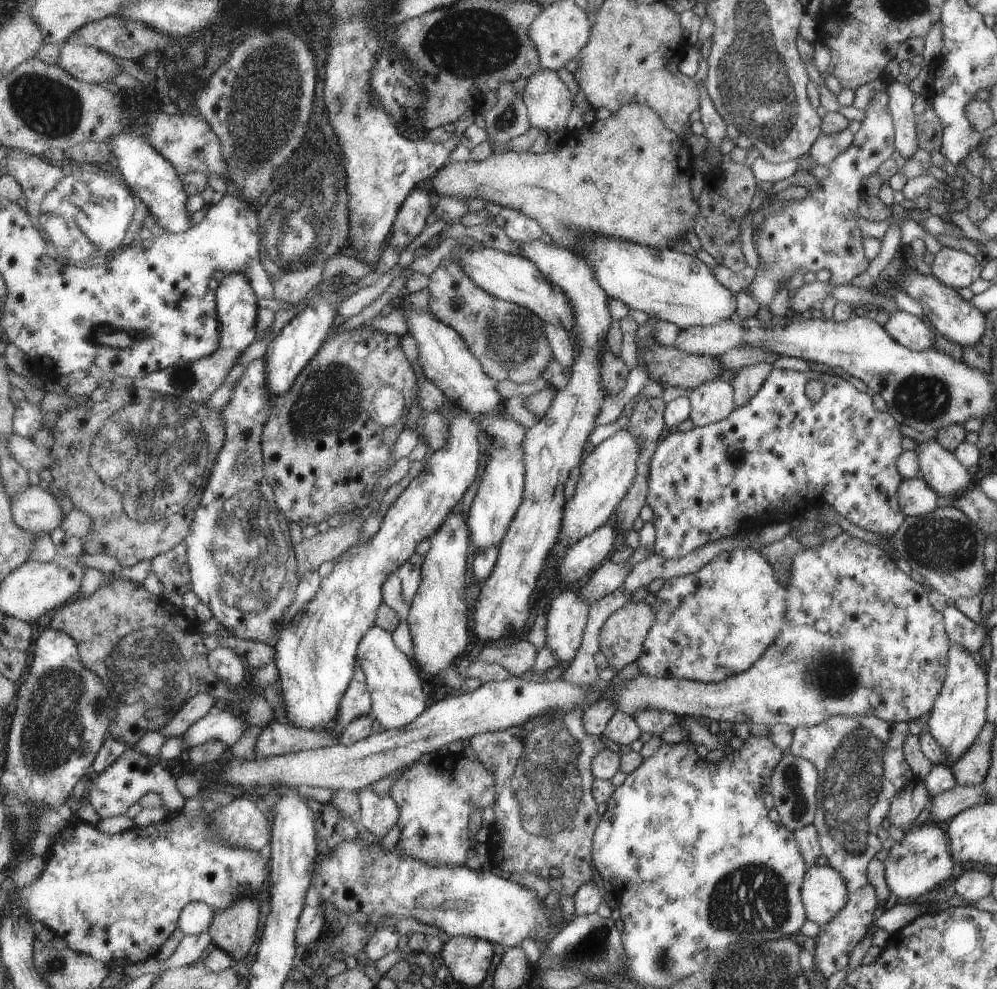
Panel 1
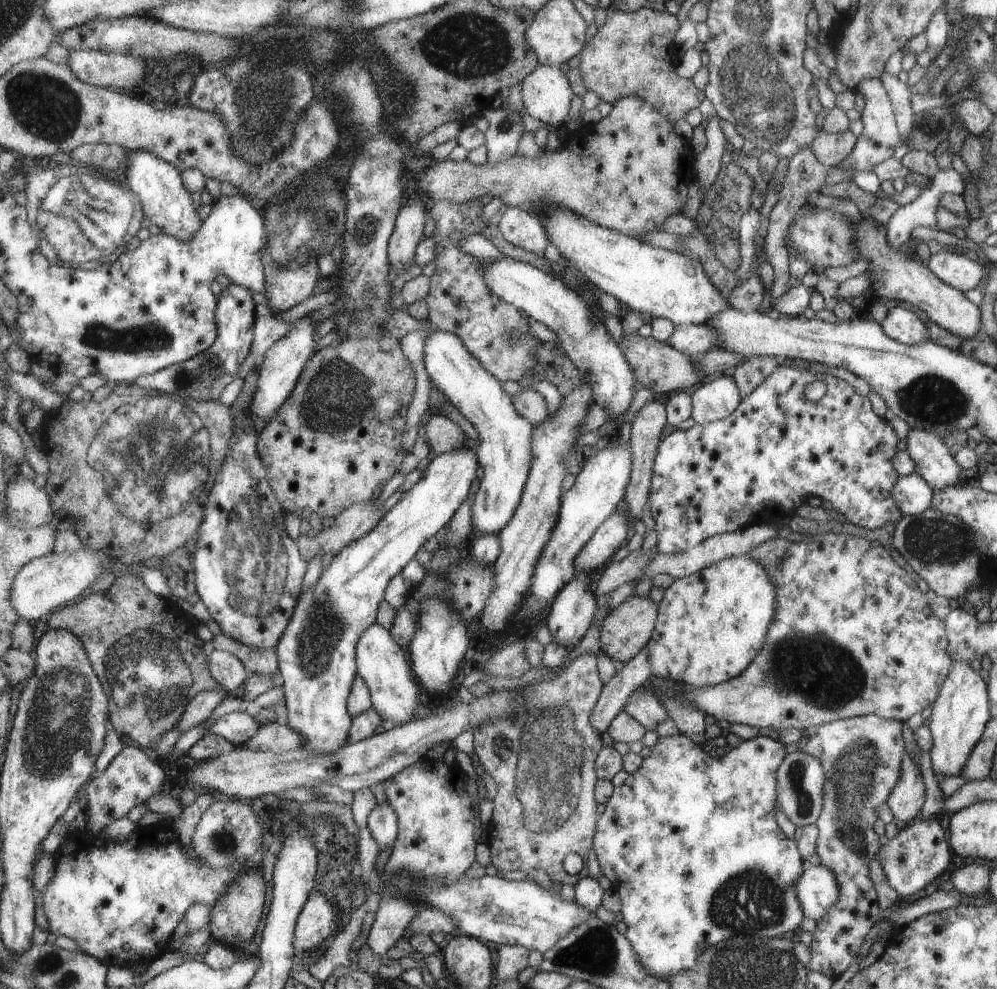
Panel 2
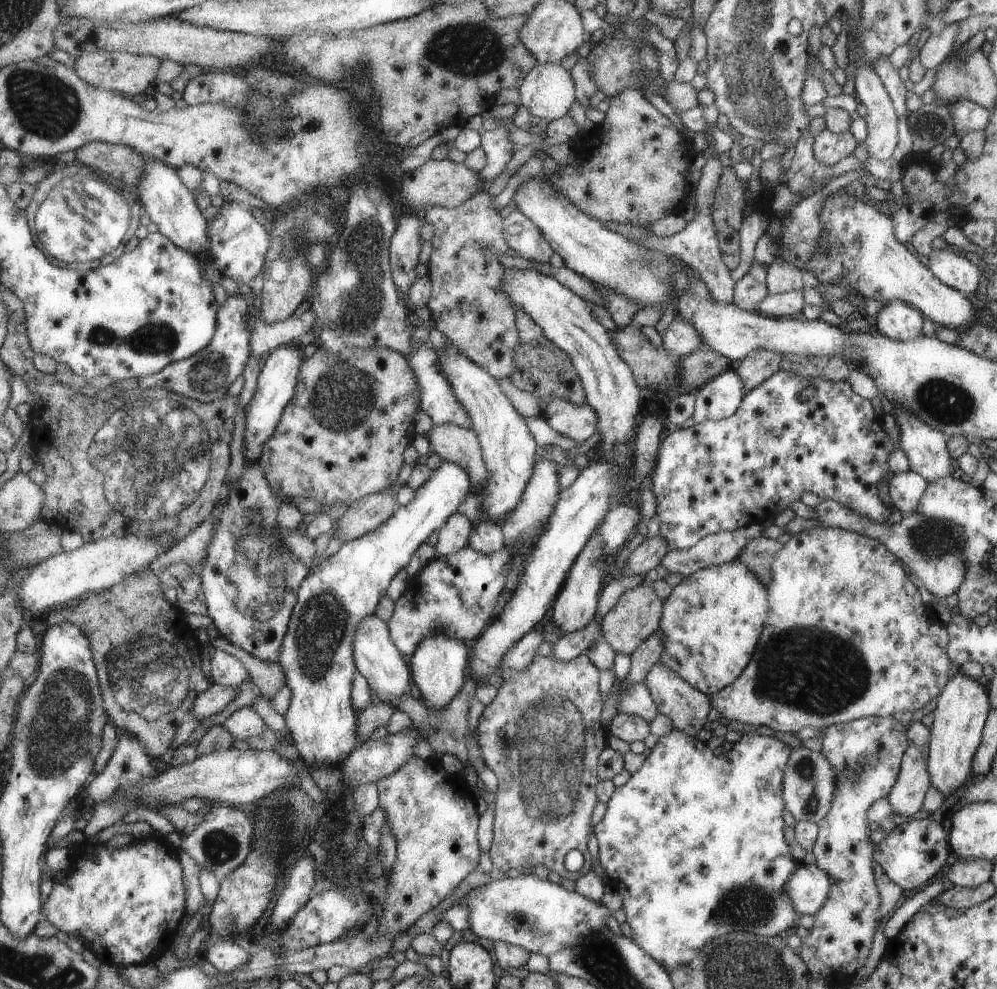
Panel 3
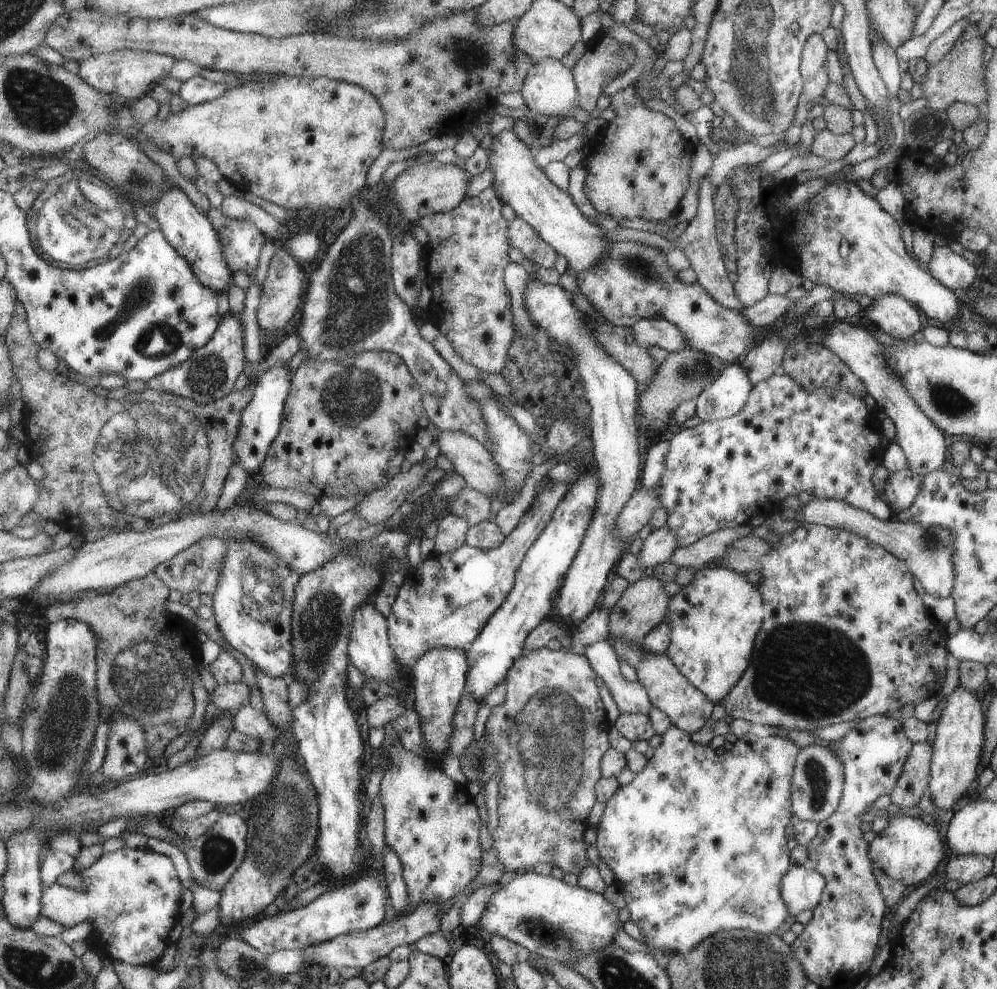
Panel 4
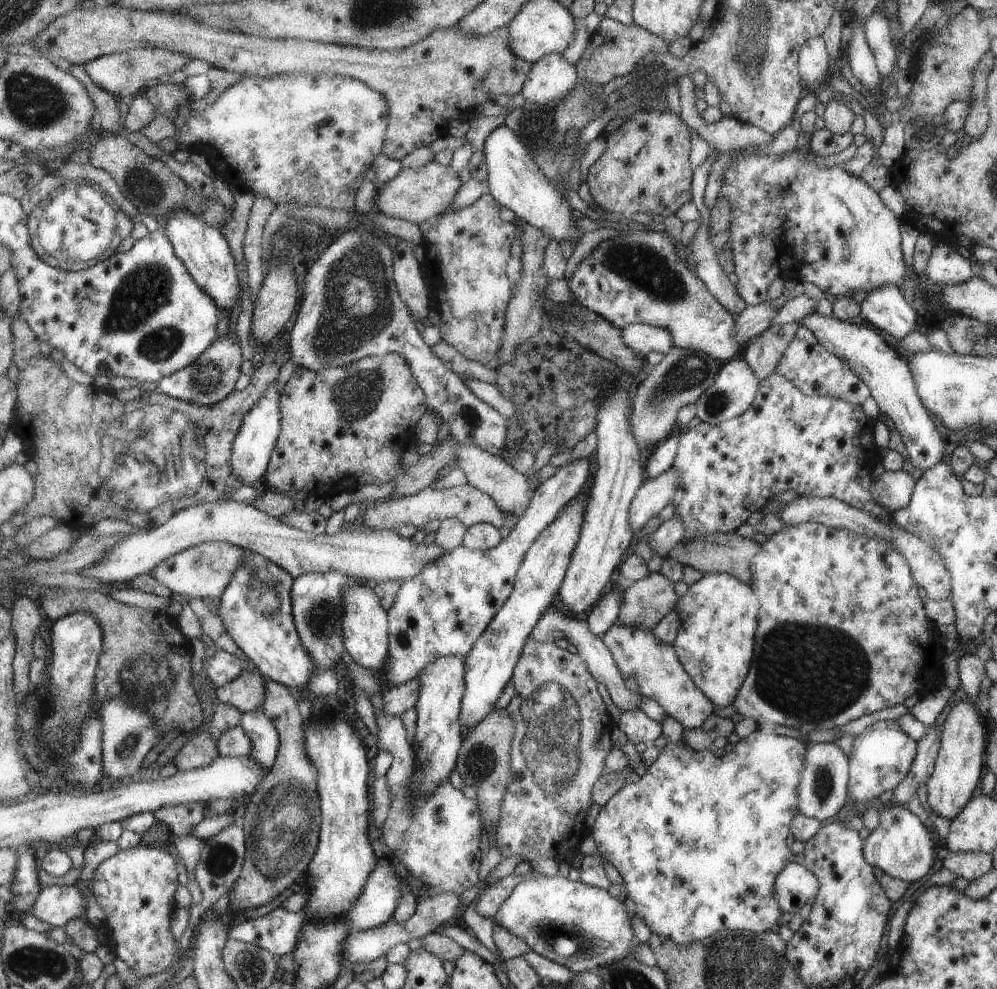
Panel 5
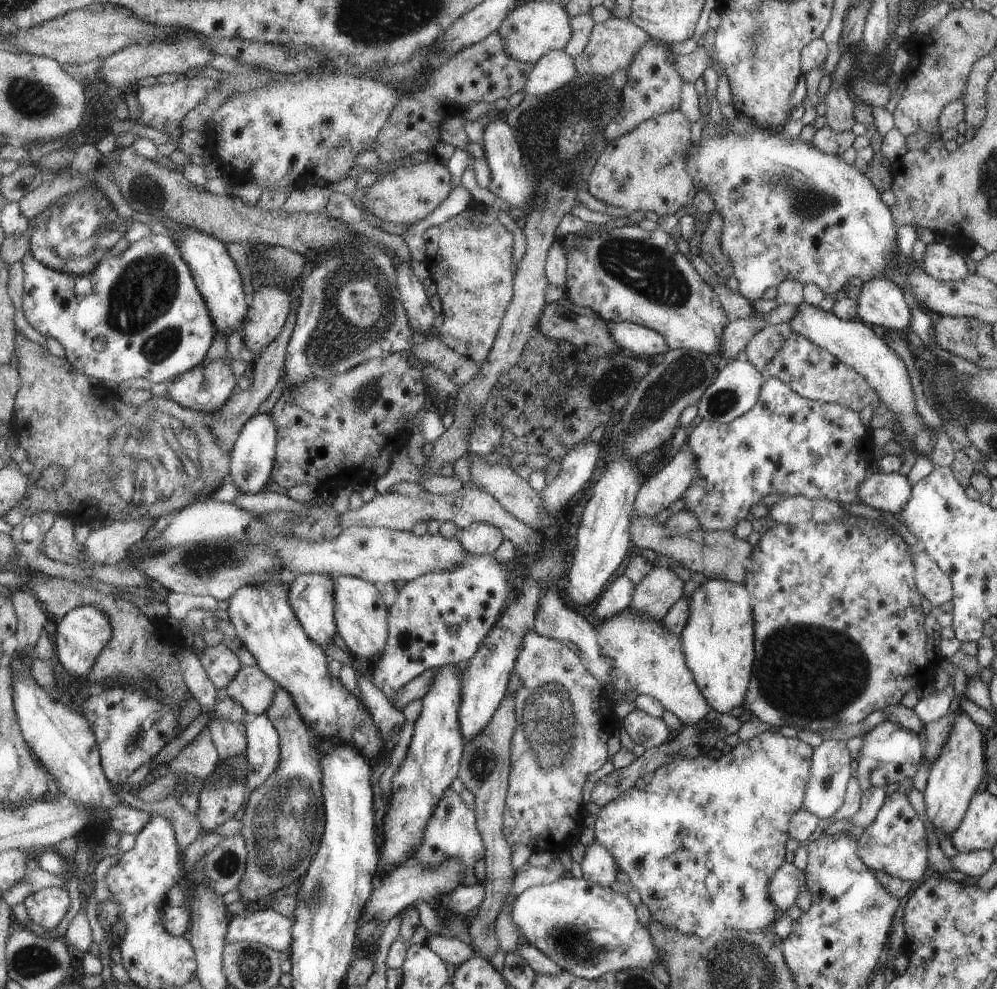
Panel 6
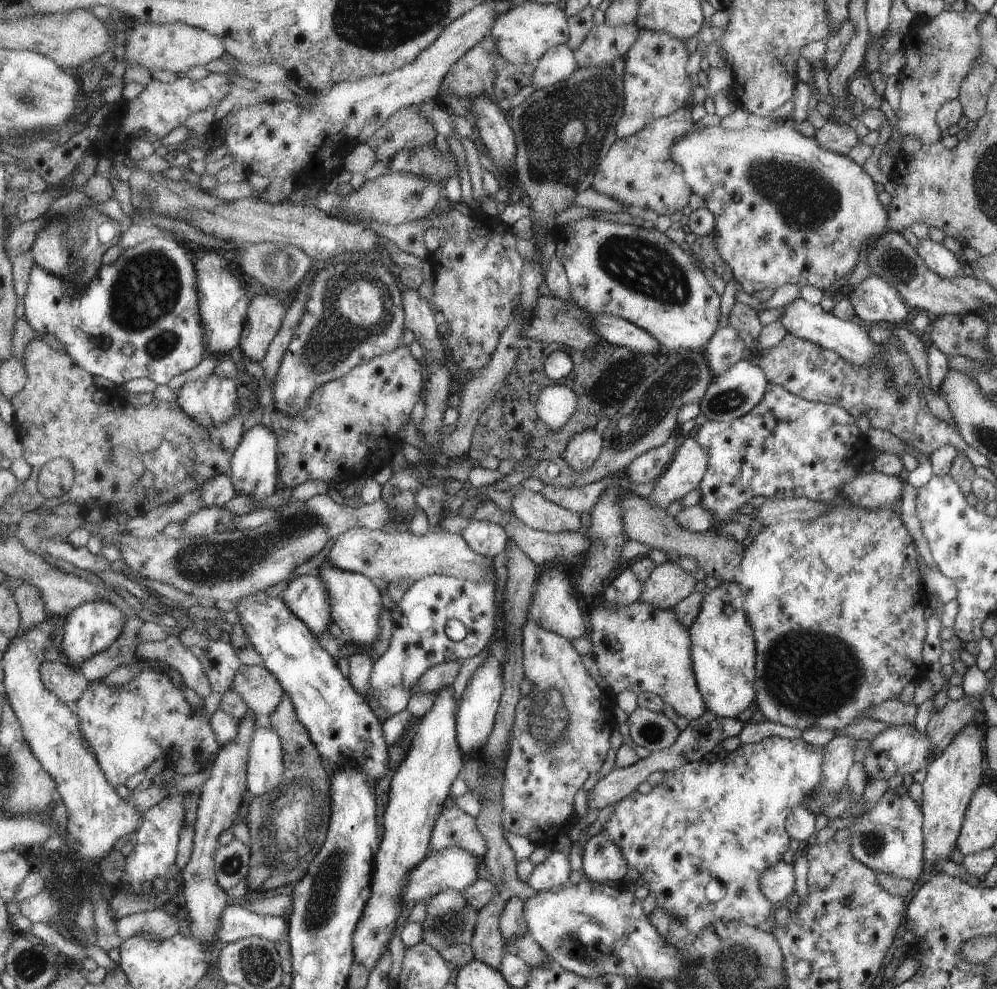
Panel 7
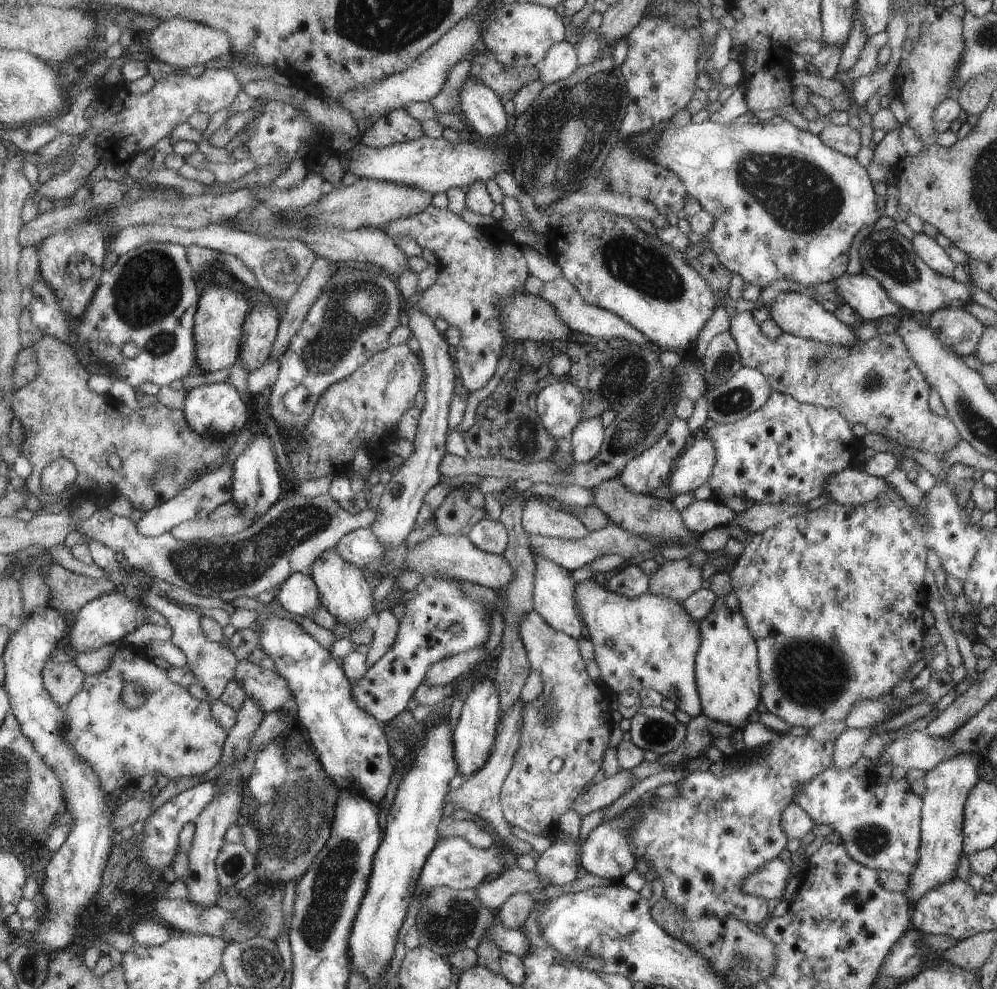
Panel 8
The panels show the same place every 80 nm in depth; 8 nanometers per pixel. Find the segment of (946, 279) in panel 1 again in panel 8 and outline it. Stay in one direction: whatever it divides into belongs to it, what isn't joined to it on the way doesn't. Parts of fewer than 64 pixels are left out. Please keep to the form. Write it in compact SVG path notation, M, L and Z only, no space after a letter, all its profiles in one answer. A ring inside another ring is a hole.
M915 233L913 239L913 248L920 257L926 262L932 270L941 275L950 277L956 264L950 259L944 251L944 247L936 243L936 239L925 233Z

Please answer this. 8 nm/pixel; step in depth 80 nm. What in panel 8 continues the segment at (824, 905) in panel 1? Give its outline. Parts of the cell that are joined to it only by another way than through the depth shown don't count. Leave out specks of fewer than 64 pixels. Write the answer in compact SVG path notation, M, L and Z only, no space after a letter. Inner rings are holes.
M775 858L757 872L750 873L745 878L742 890L749 895L765 898L767 901L782 899L786 885L788 884L789 866L785 860Z

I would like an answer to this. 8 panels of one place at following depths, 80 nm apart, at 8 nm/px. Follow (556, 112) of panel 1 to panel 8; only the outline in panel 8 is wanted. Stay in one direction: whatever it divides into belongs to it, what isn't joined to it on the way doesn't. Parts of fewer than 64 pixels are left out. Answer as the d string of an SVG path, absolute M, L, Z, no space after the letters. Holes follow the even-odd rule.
M559 42L552 46L539 65L539 78L545 85L569 77L578 68L575 46Z

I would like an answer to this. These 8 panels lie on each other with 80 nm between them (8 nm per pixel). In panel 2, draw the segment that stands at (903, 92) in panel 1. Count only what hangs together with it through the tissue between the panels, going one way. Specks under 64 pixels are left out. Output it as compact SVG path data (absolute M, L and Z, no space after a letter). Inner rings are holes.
M886 72L880 78L885 90L892 100L894 111L897 112L898 127L901 128L902 140L910 140L910 130L914 124L914 112L911 105L911 88L908 84L901 82L897 76Z

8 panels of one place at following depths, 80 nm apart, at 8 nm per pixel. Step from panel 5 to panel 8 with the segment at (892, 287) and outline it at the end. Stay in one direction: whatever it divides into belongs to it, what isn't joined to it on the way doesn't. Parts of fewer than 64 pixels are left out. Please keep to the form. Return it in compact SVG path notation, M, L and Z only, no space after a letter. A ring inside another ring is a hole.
M846 272L834 284L837 296L844 298L863 322L875 323L884 320L884 316L891 316L893 320L900 317L898 303L889 297L878 279L862 272Z

